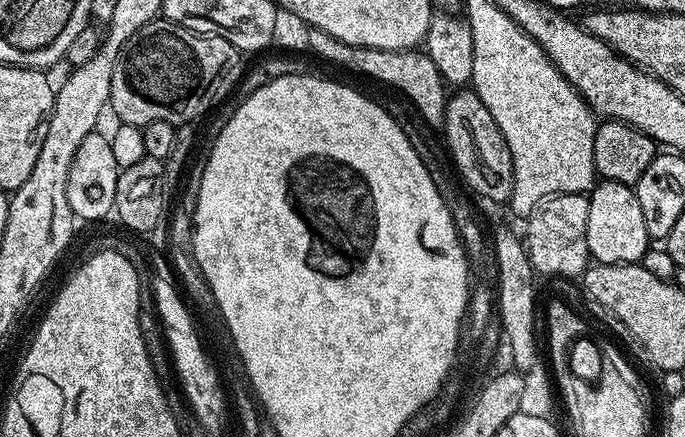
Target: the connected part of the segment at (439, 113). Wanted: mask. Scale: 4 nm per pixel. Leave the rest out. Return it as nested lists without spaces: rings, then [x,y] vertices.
[[[317,28],[309,30],[308,48],[314,55],[321,56],[322,59],[329,60],[332,64],[345,64],[348,68],[357,68],[362,75],[369,76],[372,80],[381,80],[382,83],[397,88],[416,107],[417,114],[421,116],[419,119],[425,125],[427,125],[426,123],[436,124],[436,126],[443,125],[444,108],[448,104],[448,96],[446,91],[444,92],[446,83],[440,76],[438,66],[429,58],[427,51],[391,52],[377,48],[359,48],[350,46]]]

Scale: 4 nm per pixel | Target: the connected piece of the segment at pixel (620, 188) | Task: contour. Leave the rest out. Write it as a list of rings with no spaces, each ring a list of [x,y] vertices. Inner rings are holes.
[[[601,179],[593,187],[588,196],[590,214],[586,218],[586,242],[588,255],[598,264],[639,264],[648,253],[650,237],[646,230],[646,222],[642,219],[642,206],[638,206],[638,198],[633,185]]]

